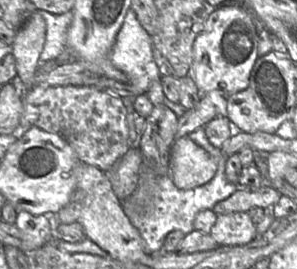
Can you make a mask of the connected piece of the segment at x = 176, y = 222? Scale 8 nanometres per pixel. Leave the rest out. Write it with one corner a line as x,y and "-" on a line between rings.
200,127
200,128
196,129
195,131
190,133
188,135
188,137
195,144
197,144
198,146
203,148
206,152
208,152
217,161
216,173
209,182
207,182
206,184
204,184
202,186
198,186
196,188
189,189
189,190
178,189
174,185
172,178
171,178
171,175
170,175
170,161
169,161
169,174
156,177
156,185
155,185
155,188
153,188
153,192
152,192
152,201
147,206
147,208
145,210
141,210
138,207
136,207
134,205
134,203
132,203
130,201
130,199
126,199
126,200
121,202
121,206
122,206
124,213
127,215
127,217
130,219
131,223
139,231
142,239
145,242
146,249
150,253
160,253
163,249
163,245
164,245
165,238
166,238
167,234
173,230
180,230
185,235
188,233
191,233
194,230
194,219
200,211
208,210
208,209
212,210
216,203
228,198
239,188
237,185
231,183
227,179
226,173
225,173
225,162
226,162
227,157
225,157
222,154
222,152
219,148
214,147
209,142
209,140
207,139
204,128

